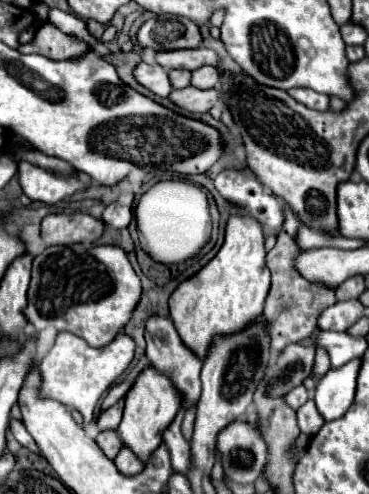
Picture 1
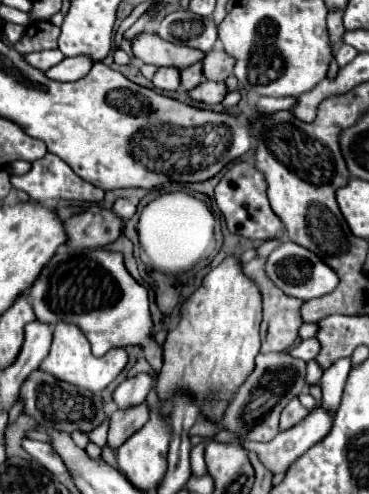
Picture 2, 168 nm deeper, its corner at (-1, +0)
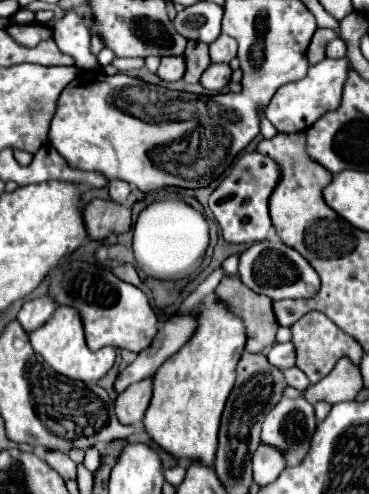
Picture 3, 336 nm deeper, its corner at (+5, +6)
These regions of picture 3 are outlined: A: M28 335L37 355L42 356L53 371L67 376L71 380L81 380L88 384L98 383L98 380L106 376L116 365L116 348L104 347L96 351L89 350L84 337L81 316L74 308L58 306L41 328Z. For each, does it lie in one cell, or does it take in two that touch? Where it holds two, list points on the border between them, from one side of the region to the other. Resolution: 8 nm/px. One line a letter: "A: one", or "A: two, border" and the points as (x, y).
A: one

